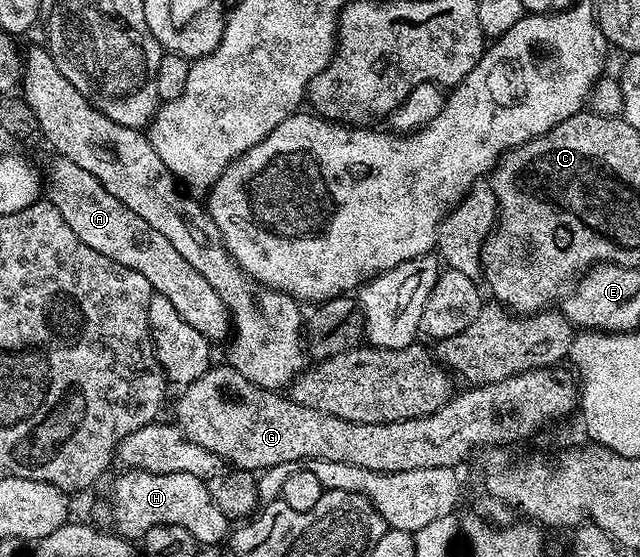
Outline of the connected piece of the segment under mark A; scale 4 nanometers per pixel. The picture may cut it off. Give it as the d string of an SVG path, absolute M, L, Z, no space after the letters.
M58 154L52 155L52 160L45 168L45 196L49 203L56 208L69 222L69 230L89 246L89 250L97 250L97 254L105 254L105 258L113 258L121 266L129 266L129 270L137 270L151 287L156 296L169 298L171 305L177 309L177 314L197 330L210 342L226 341L231 327L231 316L221 302L221 298L181 254L169 243L169 238L161 234L161 230L153 230L145 218L133 214L121 198L113 198L89 170L81 170L81 166L69 162L69 158Z

